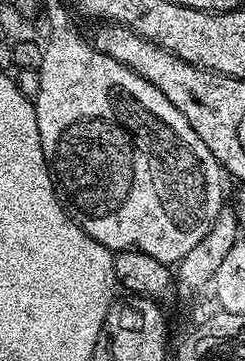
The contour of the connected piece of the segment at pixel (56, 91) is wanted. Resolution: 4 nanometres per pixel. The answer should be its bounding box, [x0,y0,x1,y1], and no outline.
[33,40,224,267]

